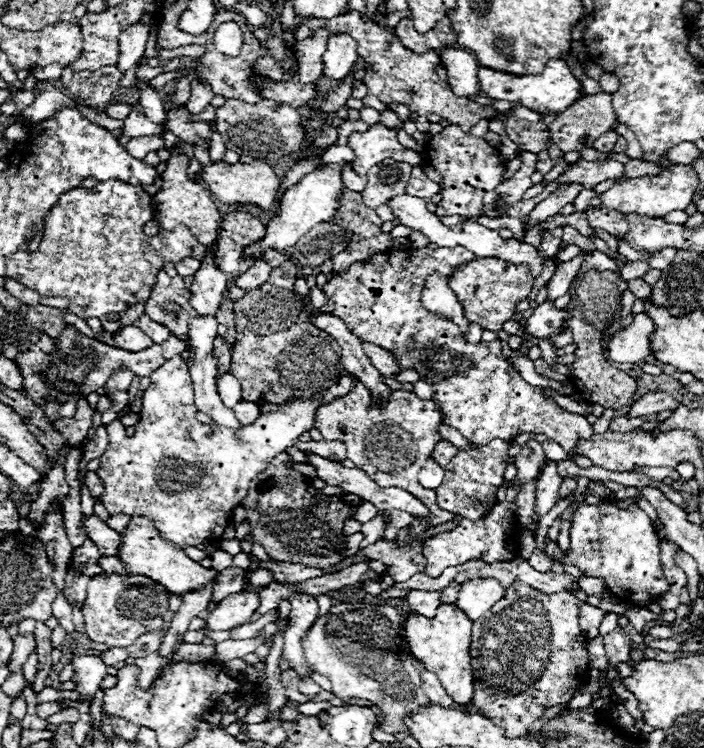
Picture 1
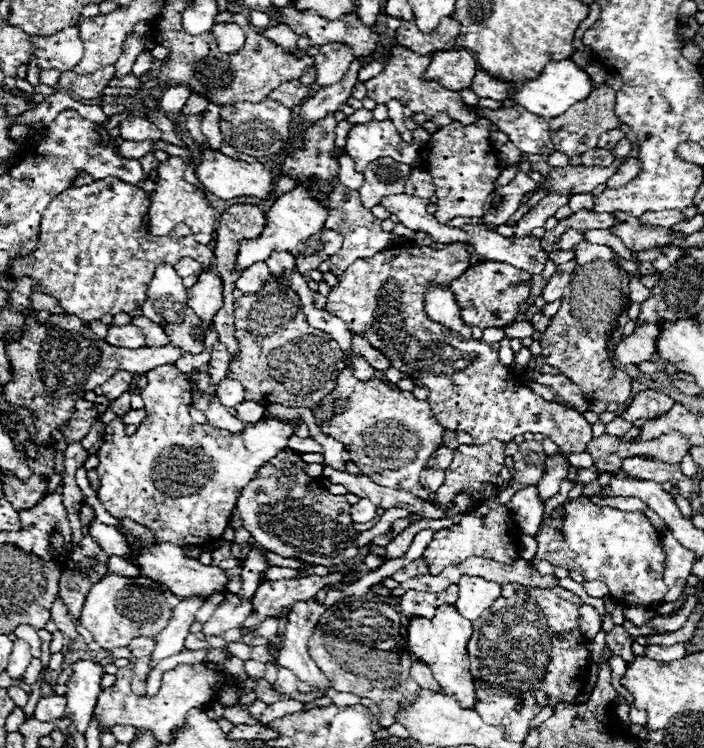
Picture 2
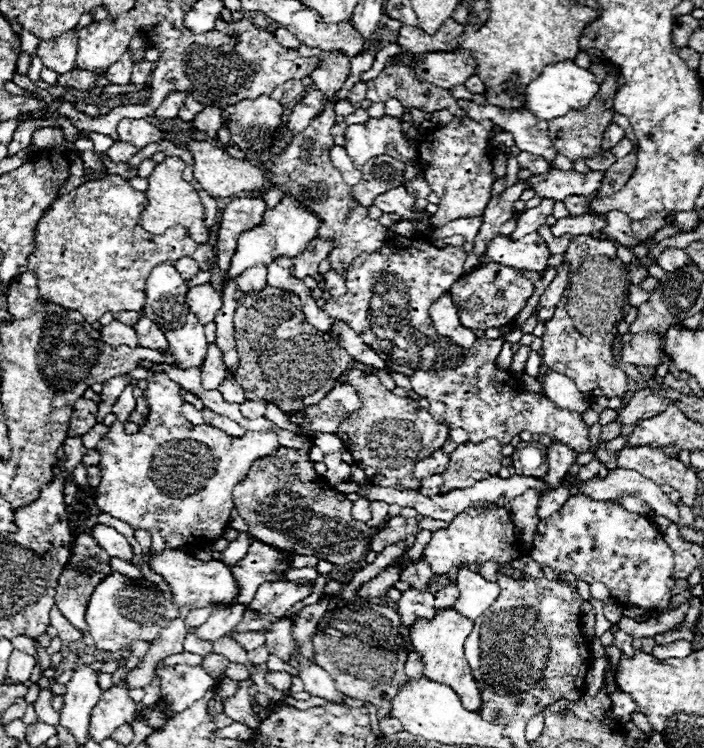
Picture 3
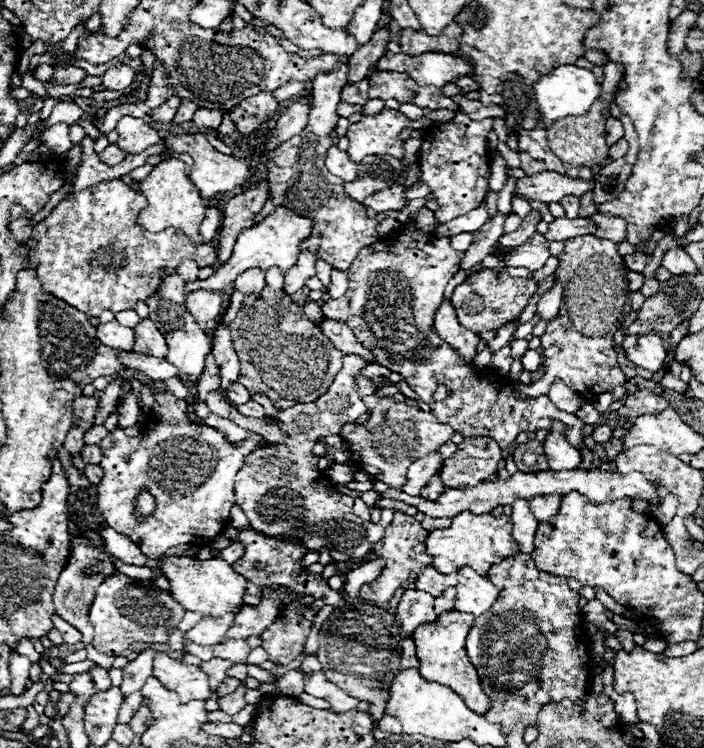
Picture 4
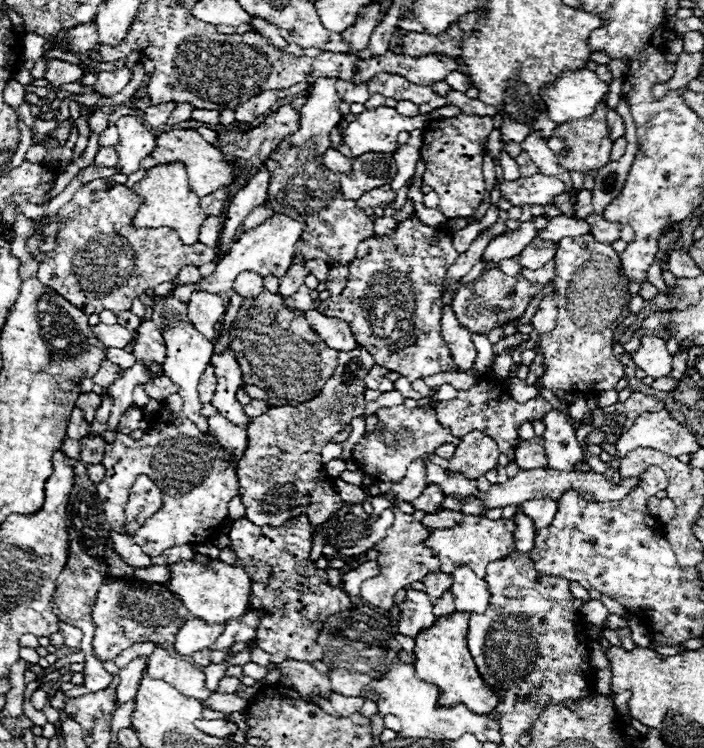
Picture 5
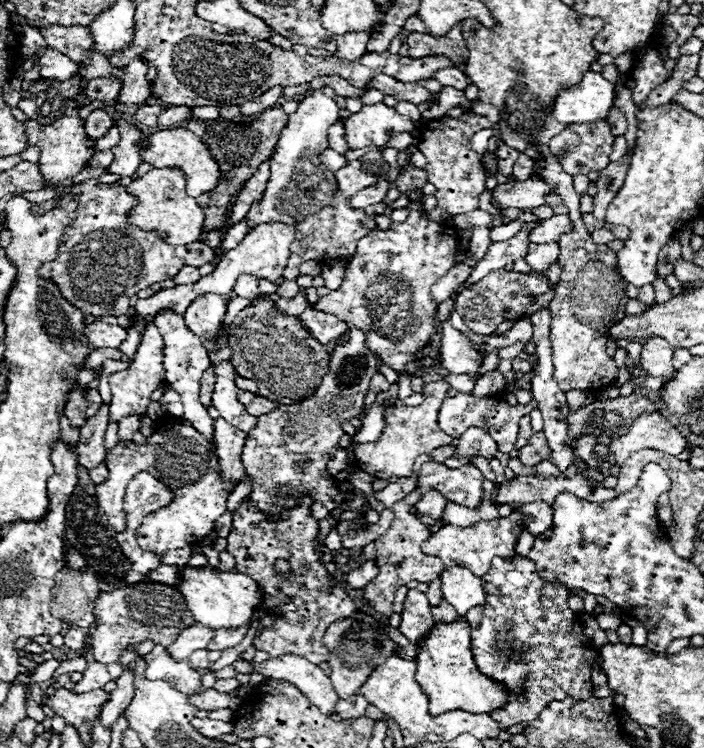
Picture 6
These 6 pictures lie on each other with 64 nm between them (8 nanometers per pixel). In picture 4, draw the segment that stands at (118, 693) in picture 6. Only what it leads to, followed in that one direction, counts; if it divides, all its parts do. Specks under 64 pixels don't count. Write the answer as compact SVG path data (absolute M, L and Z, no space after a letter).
M148 648L144 652L140 652L136 656L136 660L132 660L122 672L124 672L124 680L120 684L120 692L124 694L124 698L128 698L130 694L138 692L144 686L144 680L152 674L152 658L154 658L156 650Z

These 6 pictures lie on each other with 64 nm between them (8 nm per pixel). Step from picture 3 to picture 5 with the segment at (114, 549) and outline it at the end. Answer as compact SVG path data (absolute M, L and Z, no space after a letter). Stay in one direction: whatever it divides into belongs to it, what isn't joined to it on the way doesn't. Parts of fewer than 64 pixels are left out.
M112 532L112 540L114 540L116 552L122 556L122 560L126 564L130 564L134 568L148 568L148 566L152 566L152 558L148 554L144 554L142 548L128 534Z

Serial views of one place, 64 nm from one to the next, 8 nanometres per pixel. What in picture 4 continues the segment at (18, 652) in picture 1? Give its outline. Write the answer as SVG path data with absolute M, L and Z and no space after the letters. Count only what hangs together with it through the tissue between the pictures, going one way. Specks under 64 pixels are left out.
M20 654L10 656L10 678L12 678L12 694L14 696L20 696L26 690L30 666L32 666L32 662L26 656L20 656Z

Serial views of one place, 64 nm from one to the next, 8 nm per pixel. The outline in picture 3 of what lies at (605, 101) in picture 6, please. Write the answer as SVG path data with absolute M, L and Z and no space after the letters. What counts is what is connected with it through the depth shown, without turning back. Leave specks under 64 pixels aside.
M558 62L558 64L546 66L540 78L528 84L526 102L528 102L528 110L536 118L552 120L568 114L570 110L584 110L584 106L588 106L588 102L598 94L598 90L600 86L596 82L596 76L590 70L580 68L574 62Z

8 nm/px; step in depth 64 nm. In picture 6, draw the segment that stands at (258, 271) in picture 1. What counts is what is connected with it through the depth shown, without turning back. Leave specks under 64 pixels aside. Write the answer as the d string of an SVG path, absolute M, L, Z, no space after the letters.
M242 274L236 284L234 284L234 290L232 290L236 296L242 296L242 298L256 298L260 292L258 292L258 278L250 276L250 274Z

